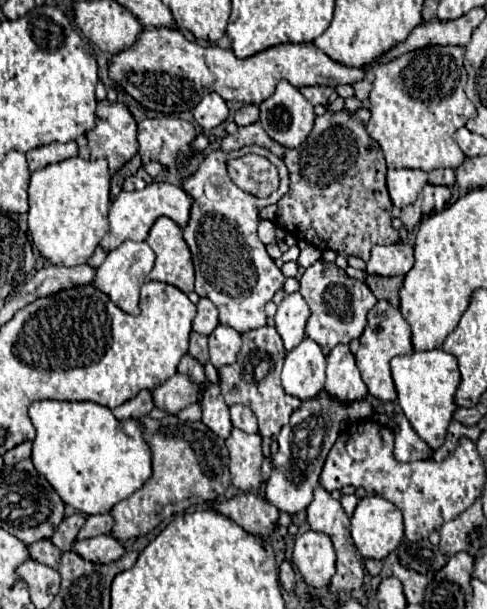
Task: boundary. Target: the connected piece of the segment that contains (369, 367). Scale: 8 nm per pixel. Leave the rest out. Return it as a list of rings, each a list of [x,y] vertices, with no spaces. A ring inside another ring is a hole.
[[[379,300],[377,306],[369,312],[367,320],[369,320],[367,328],[365,328],[363,336],[359,338],[361,346],[359,346],[359,352],[355,354],[355,362],[357,362],[357,368],[361,372],[363,382],[367,384],[369,394],[381,402],[393,402],[397,398],[397,392],[393,386],[389,362],[393,356],[405,356],[405,354],[413,352],[411,328],[405,322],[405,318],[401,316],[399,308],[393,308],[387,300]]]

